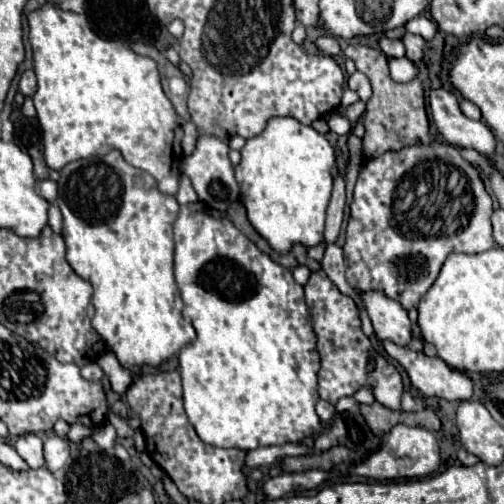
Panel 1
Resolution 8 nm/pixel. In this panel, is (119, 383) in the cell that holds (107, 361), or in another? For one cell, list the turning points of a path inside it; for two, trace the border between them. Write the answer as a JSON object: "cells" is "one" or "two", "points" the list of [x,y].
{"cells":"one","points":[[115,372]]}

